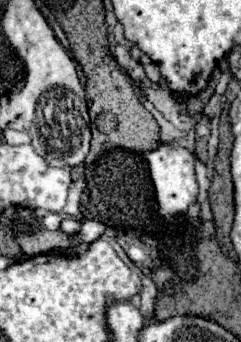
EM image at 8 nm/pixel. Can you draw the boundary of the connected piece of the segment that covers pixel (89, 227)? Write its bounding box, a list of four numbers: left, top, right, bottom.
[76,220,106,244]

